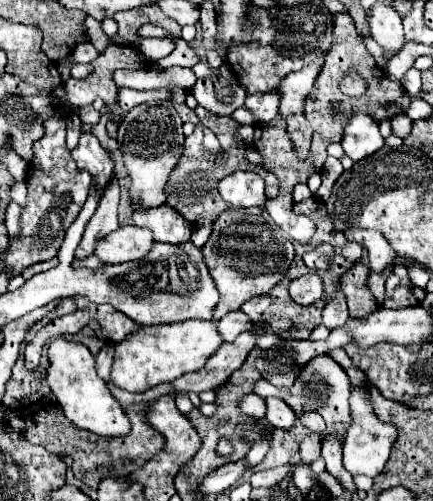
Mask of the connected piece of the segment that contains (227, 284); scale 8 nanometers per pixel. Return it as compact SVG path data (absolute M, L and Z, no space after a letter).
M228 209L222 211L214 221L212 235L202 247L202 255L220 293L220 301L212 313L212 321L218 321L228 311L240 309L250 297L268 293L290 267L290 261L294 259L294 247L288 239L278 239L264 217Z

